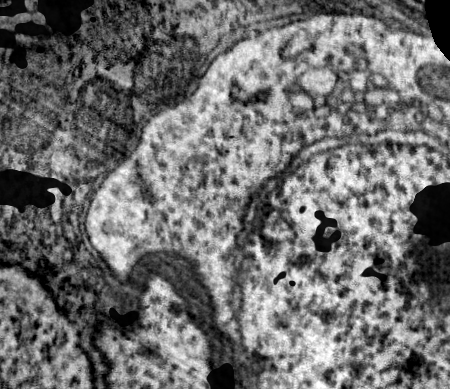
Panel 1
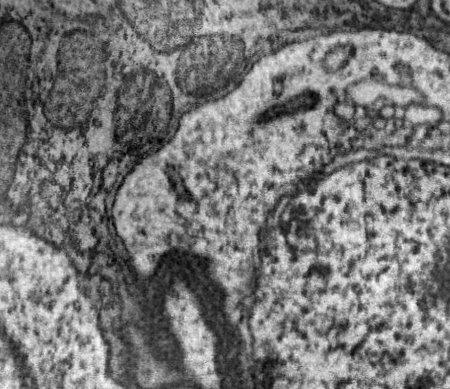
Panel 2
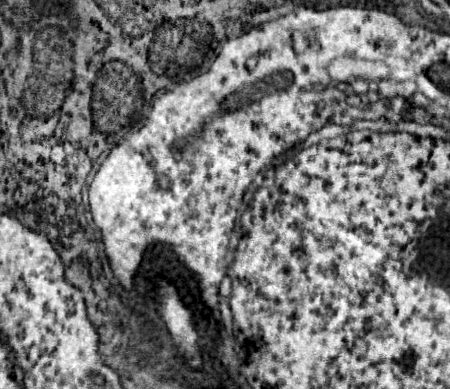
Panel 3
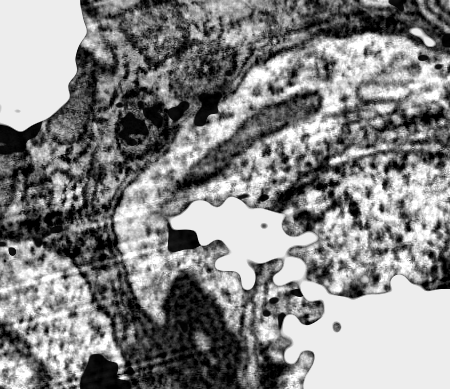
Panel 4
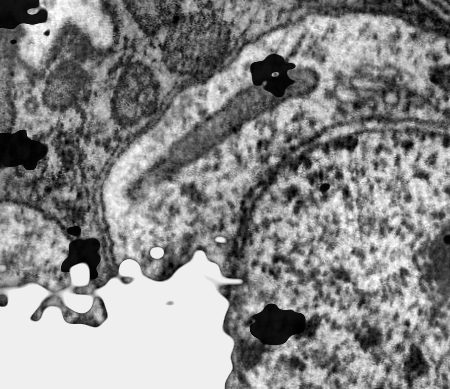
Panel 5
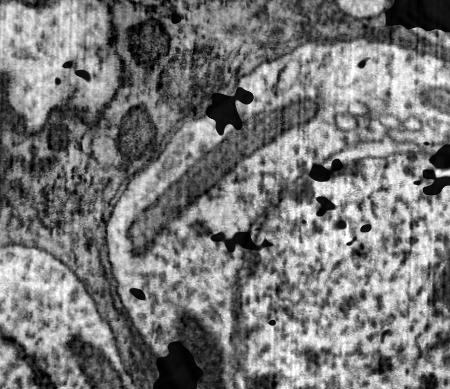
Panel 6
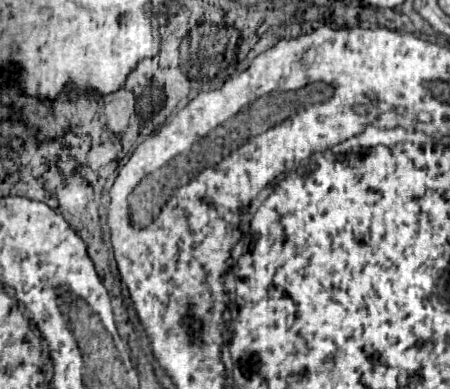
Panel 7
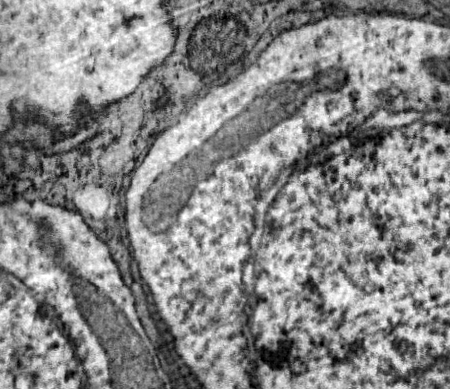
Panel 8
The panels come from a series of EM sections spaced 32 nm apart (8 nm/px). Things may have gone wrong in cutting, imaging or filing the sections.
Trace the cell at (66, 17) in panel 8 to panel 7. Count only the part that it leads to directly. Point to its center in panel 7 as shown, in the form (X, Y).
(81, 20)

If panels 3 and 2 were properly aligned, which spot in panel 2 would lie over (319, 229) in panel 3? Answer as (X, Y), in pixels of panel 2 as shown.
(339, 250)

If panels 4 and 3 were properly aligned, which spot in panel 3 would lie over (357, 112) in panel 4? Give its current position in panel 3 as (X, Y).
(332, 88)

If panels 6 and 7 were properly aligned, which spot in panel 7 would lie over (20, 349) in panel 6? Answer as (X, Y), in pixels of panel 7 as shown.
(14, 304)

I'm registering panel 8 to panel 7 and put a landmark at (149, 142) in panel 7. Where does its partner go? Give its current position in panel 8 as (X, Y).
(164, 141)

